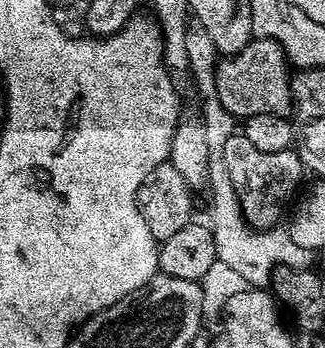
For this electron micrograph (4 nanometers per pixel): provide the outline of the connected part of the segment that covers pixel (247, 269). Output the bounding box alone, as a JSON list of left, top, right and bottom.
[209,195,309,288]

